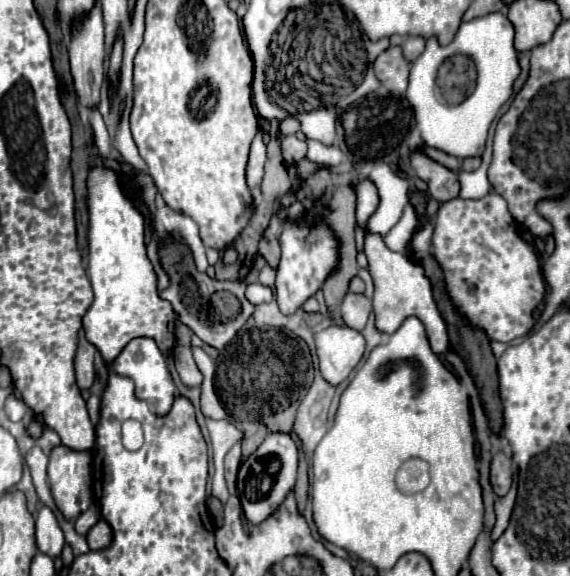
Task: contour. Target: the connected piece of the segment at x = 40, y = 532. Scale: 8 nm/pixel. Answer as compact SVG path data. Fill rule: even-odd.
M44 504L36 516L36 544L38 550L48 556L60 556L64 546L64 534L58 526L54 512Z

